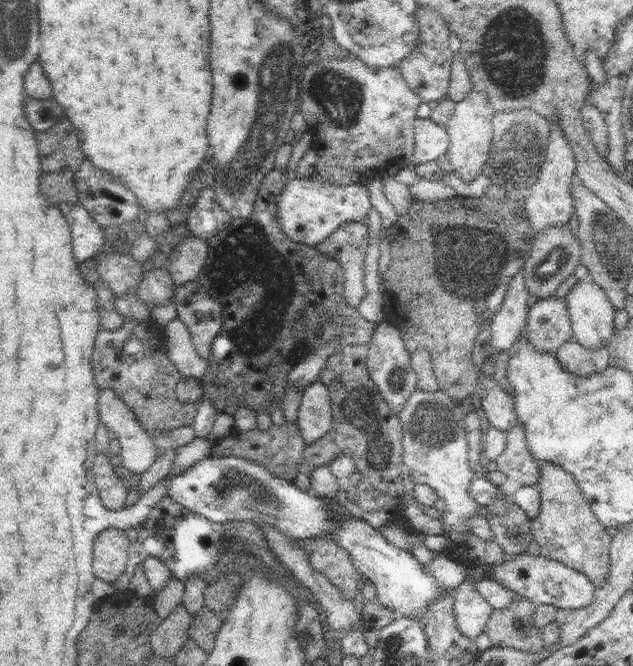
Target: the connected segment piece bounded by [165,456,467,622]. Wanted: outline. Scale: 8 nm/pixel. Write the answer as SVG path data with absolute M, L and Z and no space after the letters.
M209 456L185 472L165 476L165 482L171 484L167 486L167 498L211 522L265 522L273 524L279 528L279 532L295 540L309 540L331 532L337 544L349 554L357 574L373 586L381 606L393 610L395 616L409 616L425 622L425 614L431 602L441 596L441 590L457 590L467 576L465 566L453 558L449 560L437 556L429 564L419 564L411 552L389 544L379 530L361 520L341 500L329 502L311 492L303 492L293 482L275 478L261 464L239 456Z

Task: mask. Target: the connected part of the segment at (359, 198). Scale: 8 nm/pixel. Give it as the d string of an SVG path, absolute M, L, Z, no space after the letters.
M293 176L277 196L277 220L283 234L291 242L299 242L311 248L321 244L329 234L337 232L337 228L349 220L367 224L367 214L373 208L369 204L369 192L365 186L359 186L357 182L349 186L337 186L319 182L313 176Z

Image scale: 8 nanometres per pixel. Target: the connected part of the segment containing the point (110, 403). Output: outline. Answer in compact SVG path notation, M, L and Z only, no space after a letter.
M99 388L99 400L97 400L97 414L99 414L99 420L101 424L105 426L105 430L111 434L111 438L117 442L119 446L119 458L123 462L123 468L127 472L133 472L133 474L139 474L143 476L143 472L153 466L153 462L157 460L157 448L153 446L153 438L151 434L147 434L139 420L135 418L133 410L129 410L129 406L125 406L125 402L115 394L115 390L111 388Z

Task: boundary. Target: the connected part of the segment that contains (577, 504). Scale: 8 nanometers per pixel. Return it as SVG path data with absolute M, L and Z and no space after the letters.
M541 464L539 466L539 514L529 520L533 540L539 544L539 554L551 560L561 562L563 566L581 572L587 576L587 580L593 584L595 590L599 590L609 574L609 546L613 532L605 528L589 506L585 504L581 490L577 488L575 480L561 468L553 464Z

